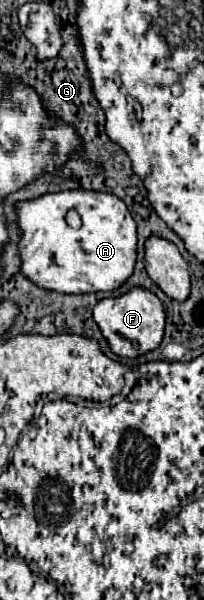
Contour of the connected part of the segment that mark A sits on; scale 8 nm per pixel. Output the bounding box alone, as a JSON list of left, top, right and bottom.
[17,191,137,293]

